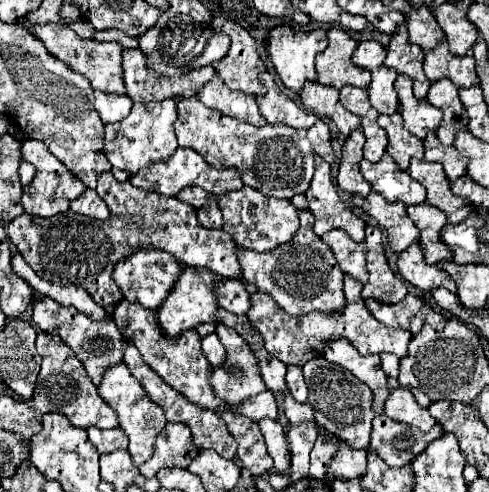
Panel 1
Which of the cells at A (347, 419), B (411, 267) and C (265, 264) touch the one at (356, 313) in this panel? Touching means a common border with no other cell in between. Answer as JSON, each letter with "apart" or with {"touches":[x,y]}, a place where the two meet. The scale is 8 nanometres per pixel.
{"A":{"touches":[311,359]},"B":"apart","C":{"touches":[309,311]}}

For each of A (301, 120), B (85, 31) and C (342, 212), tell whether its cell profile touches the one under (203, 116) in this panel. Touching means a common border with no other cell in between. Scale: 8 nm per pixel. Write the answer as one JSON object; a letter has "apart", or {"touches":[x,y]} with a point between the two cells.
{"A":{"touches":[292,126]},"B":"apart","C":{"touches":[312,176]}}

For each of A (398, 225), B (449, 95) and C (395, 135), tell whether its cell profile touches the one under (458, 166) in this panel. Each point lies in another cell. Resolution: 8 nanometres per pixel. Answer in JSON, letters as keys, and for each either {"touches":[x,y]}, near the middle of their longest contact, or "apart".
{"A":"apart","B":{"touches":[444,145]},"C":{"touches":[423,150]}}

